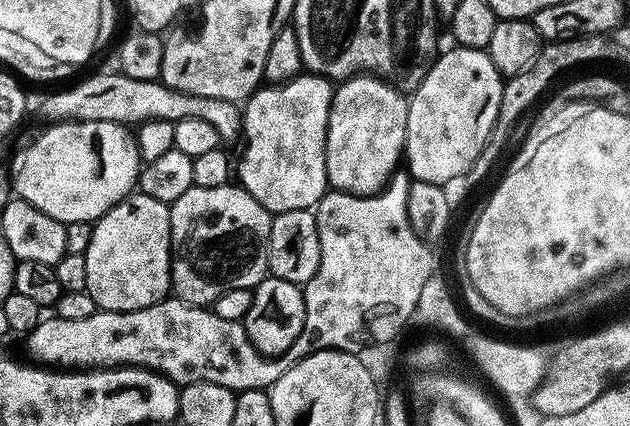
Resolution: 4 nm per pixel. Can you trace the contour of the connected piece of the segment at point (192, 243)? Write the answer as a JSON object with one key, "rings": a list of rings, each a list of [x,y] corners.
{"rings":[[[230,183],[223,187],[199,187],[193,185],[179,199],[169,206],[169,243],[173,268],[171,270],[171,289],[180,301],[188,305],[212,306],[223,291],[235,287],[254,290],[269,273],[267,263],[267,243],[271,235],[273,217],[240,184]]]}

